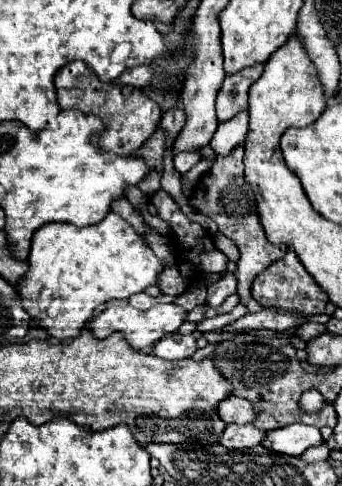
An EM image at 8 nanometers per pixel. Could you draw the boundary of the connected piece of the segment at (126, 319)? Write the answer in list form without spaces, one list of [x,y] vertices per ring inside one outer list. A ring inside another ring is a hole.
[[[170,303],[170,305],[154,305],[154,307],[148,309],[148,311],[138,311],[138,309],[130,307],[130,305],[126,305],[126,307],[108,307],[104,313],[96,315],[96,317],[90,321],[88,329],[92,331],[92,335],[94,335],[96,339],[106,339],[106,337],[110,337],[112,333],[118,331],[118,333],[124,335],[124,339],[128,341],[128,345],[130,345],[134,351],[140,351],[142,347],[154,345],[154,343],[160,341],[162,337],[174,333],[174,331],[182,325],[184,317],[186,317],[186,311],[184,311],[180,305],[174,305],[174,303]]]

